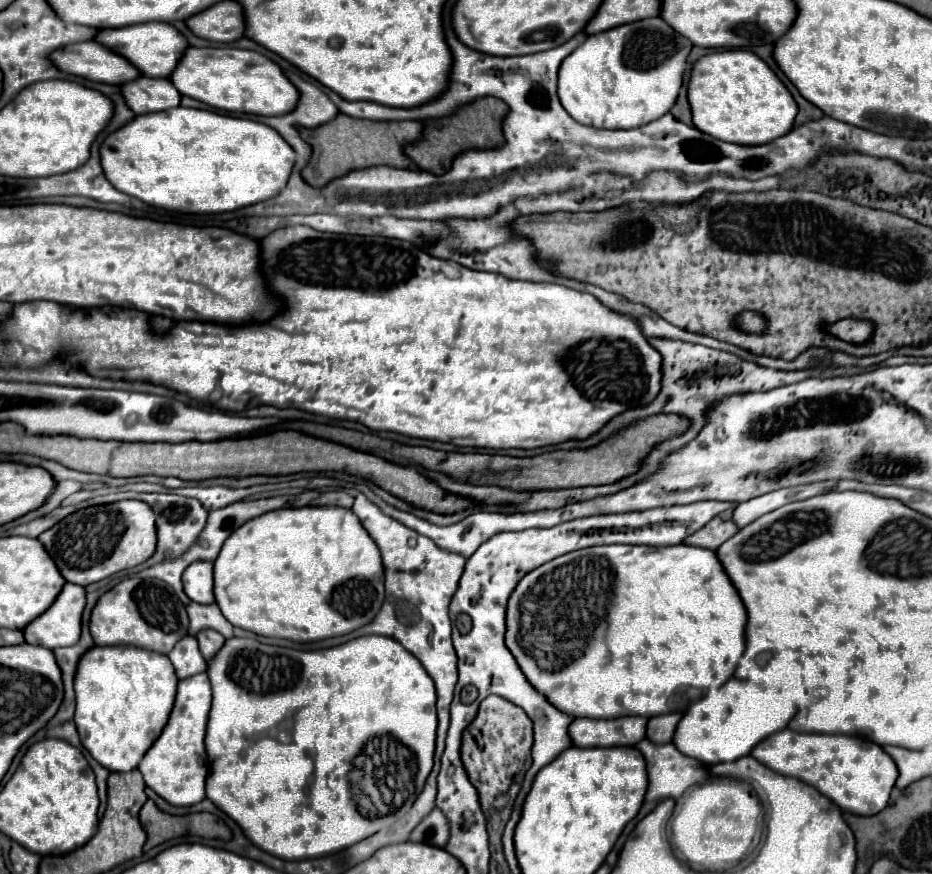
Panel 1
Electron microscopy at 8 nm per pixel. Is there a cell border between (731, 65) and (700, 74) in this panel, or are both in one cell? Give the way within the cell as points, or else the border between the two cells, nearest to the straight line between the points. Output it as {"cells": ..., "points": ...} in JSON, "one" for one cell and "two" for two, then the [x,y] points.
{"cells":"one","points":[[705,62]]}

